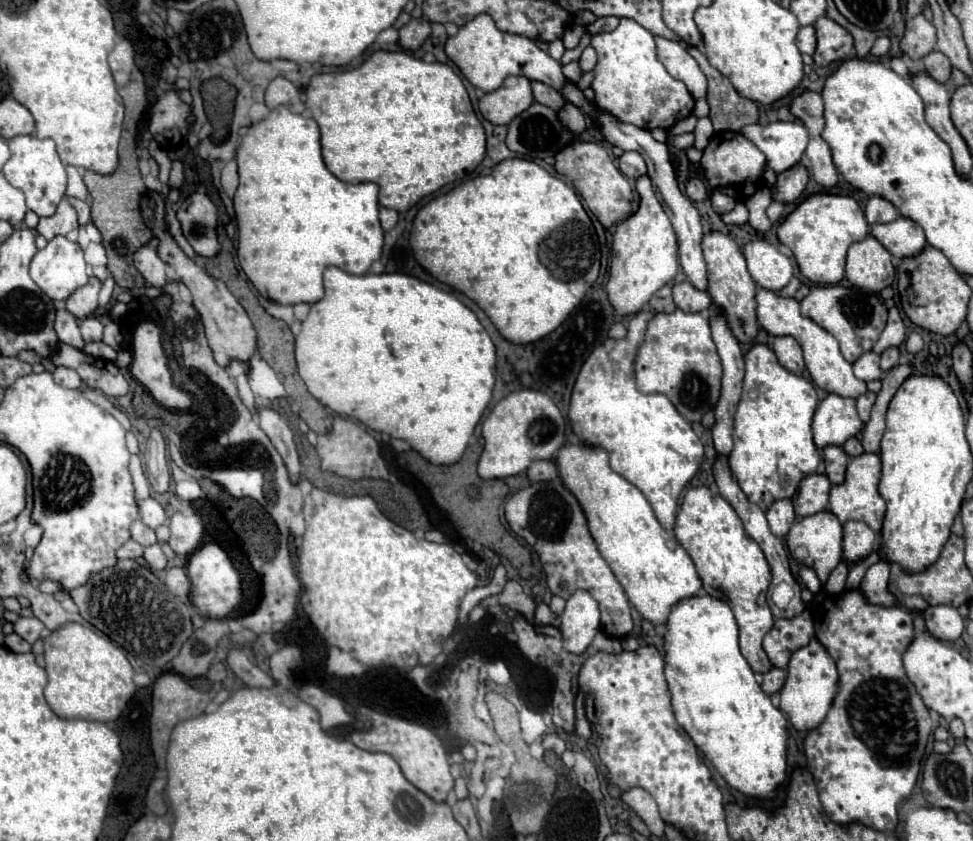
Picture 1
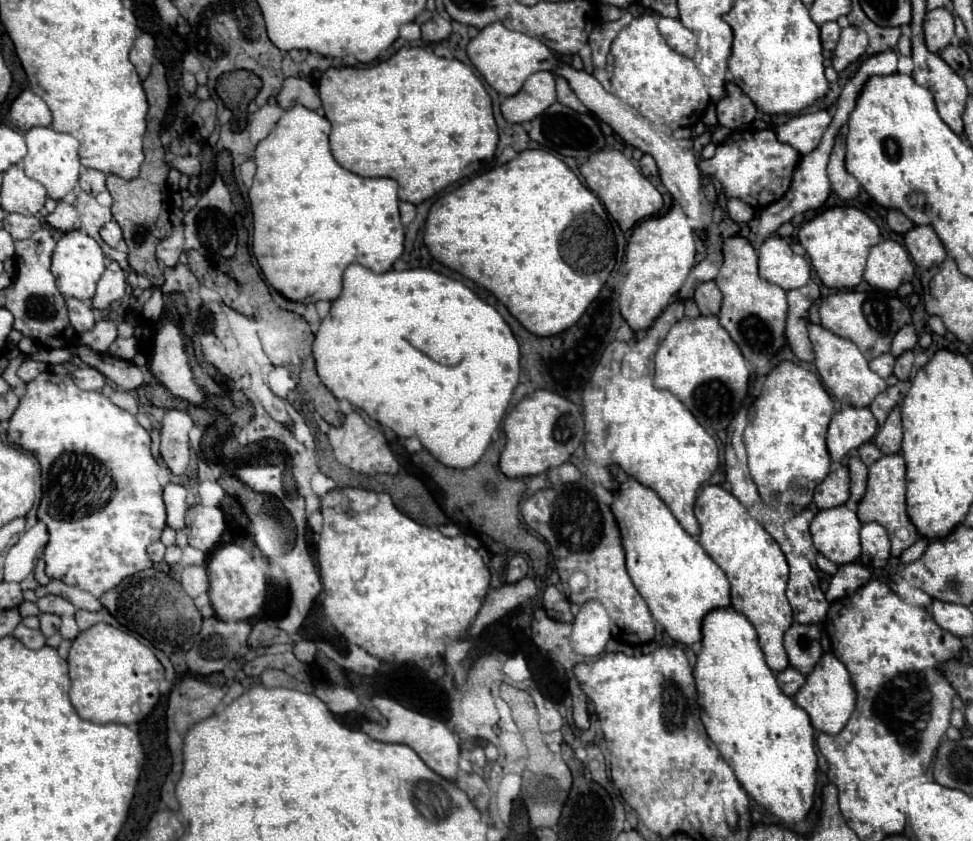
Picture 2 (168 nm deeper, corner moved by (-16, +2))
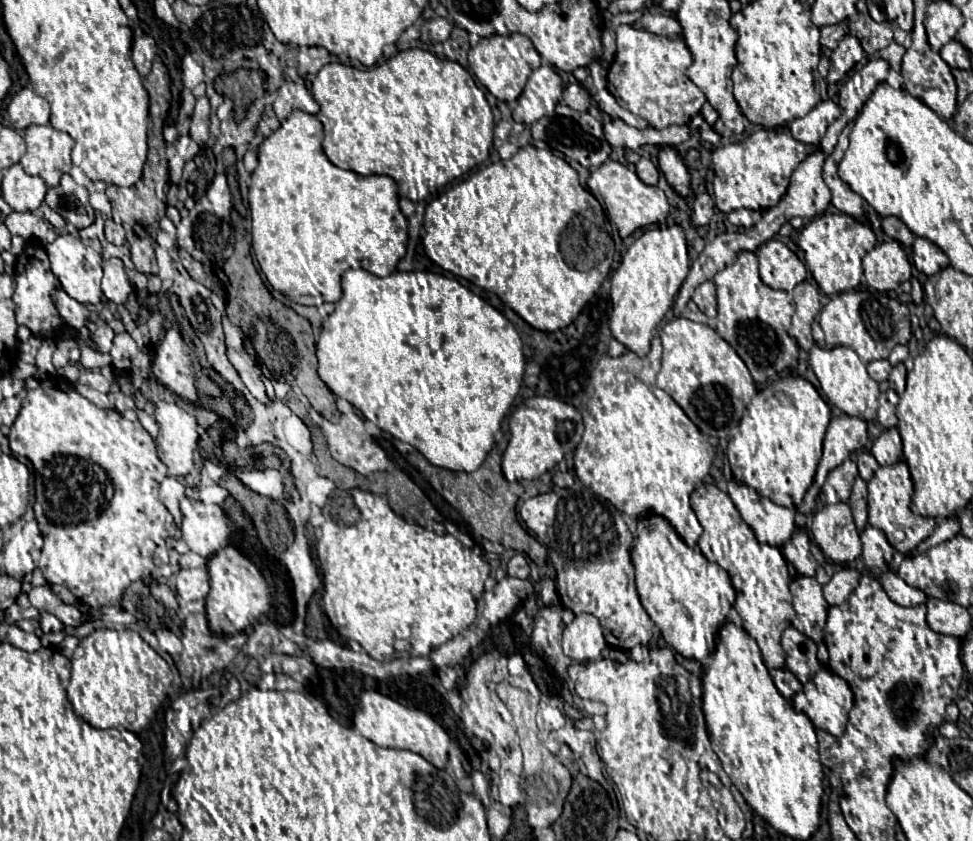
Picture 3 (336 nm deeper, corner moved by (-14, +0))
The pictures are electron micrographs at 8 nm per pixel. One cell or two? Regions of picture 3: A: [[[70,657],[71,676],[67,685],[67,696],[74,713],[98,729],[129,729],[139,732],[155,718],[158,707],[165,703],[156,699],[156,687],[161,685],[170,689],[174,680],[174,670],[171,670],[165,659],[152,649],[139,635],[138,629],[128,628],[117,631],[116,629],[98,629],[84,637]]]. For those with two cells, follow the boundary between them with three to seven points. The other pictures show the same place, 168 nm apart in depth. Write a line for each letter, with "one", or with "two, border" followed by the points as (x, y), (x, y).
A: one

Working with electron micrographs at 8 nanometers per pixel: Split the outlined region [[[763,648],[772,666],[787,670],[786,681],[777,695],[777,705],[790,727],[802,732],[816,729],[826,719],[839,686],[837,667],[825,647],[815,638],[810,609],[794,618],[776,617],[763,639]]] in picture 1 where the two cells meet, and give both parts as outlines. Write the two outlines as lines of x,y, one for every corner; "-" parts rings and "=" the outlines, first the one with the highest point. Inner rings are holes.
810,609
794,618
776,617
763,639
763,648
772,666
787,670
791,655
815,638
=
812,638
808,645
791,655
787,676
777,695
777,705
789,720
790,727
802,732
816,729
826,719
839,686
837,667
820,641

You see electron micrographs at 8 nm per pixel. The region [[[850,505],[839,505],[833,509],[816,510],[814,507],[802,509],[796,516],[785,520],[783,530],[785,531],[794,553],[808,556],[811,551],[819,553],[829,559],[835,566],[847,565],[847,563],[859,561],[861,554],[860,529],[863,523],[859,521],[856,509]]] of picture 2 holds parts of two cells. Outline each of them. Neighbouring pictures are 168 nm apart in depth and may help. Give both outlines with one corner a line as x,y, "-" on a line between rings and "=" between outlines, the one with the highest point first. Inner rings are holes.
845,504
833,509
816,510
809,526
814,551
829,559
836,567
859,561
861,554
859,534
863,523
859,521
856,509
854,507
848,509
849,507
850,505
=
809,507
802,509
796,516
785,520
783,530
785,531
790,544
794,548
794,553
808,556
811,551
814,553
812,536
809,532
809,526
812,519
815,517
816,509

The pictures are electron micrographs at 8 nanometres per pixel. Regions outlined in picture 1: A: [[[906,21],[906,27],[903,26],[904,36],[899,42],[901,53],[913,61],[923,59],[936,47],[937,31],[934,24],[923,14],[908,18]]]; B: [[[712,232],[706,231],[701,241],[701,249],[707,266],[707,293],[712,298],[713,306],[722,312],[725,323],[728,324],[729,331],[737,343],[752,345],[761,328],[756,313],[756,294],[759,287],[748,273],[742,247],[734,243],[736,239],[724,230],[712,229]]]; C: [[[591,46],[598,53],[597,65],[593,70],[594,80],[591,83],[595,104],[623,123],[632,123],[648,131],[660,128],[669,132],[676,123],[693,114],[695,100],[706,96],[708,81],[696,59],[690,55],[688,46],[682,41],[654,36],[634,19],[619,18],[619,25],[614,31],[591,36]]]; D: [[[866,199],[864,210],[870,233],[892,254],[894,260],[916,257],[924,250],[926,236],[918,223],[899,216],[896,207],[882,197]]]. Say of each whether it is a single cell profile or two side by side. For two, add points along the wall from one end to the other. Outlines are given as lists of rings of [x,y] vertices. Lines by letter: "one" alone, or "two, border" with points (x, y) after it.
A: one
B: one
C: two, border (654, 36), (657, 58), (673, 76), (683, 82), (694, 100)
D: two, border (899, 216), (889, 222), (875, 222), (870, 227)

